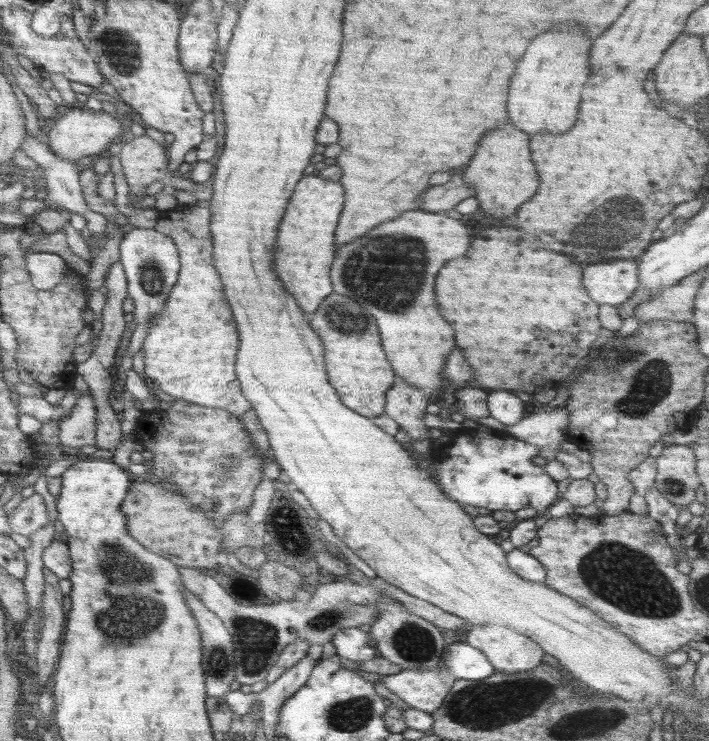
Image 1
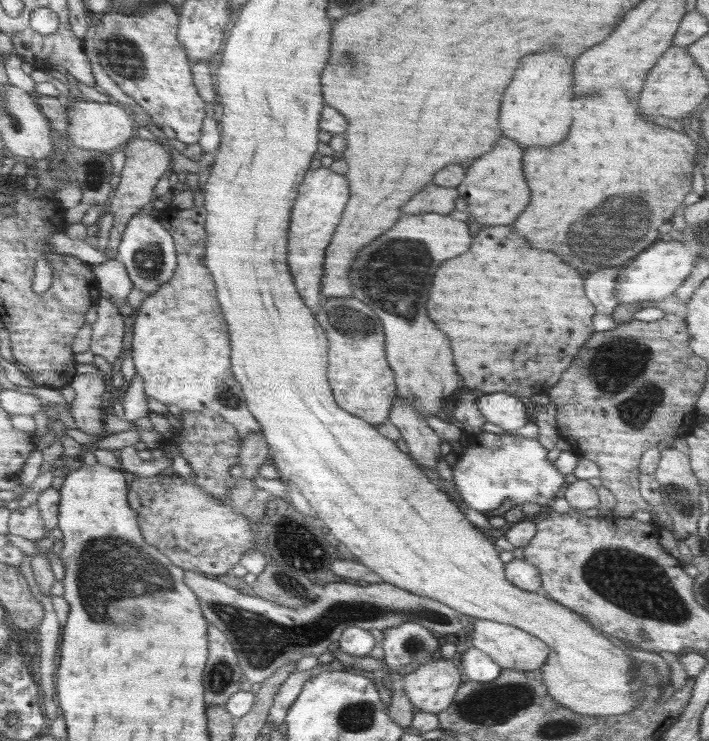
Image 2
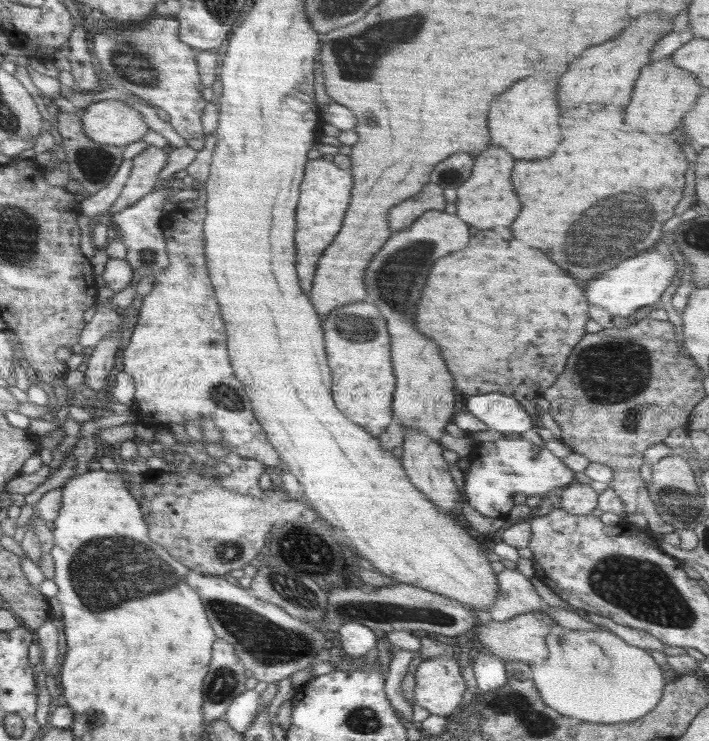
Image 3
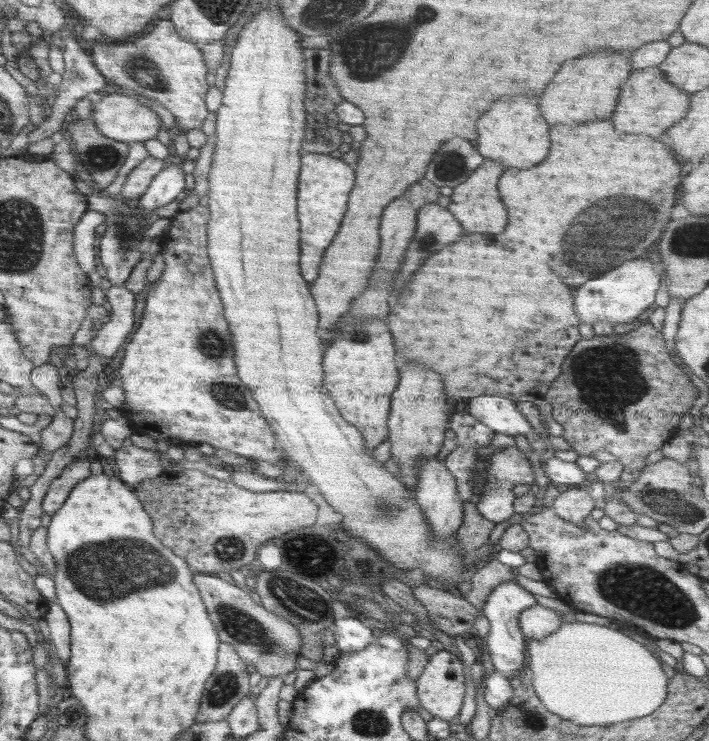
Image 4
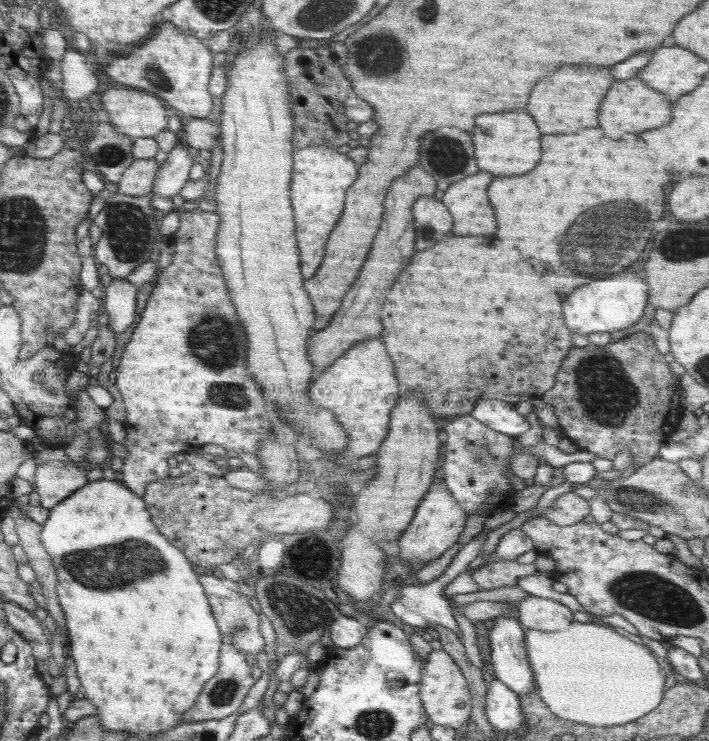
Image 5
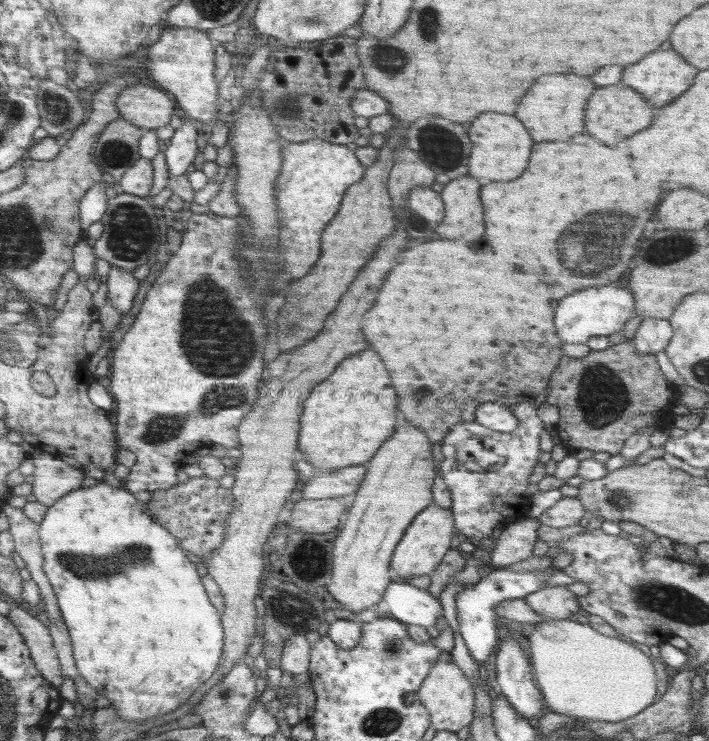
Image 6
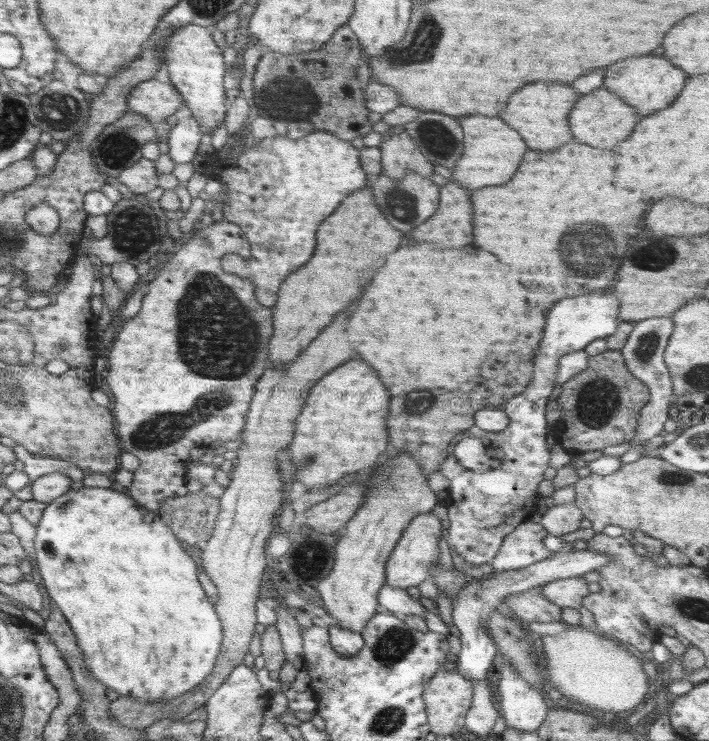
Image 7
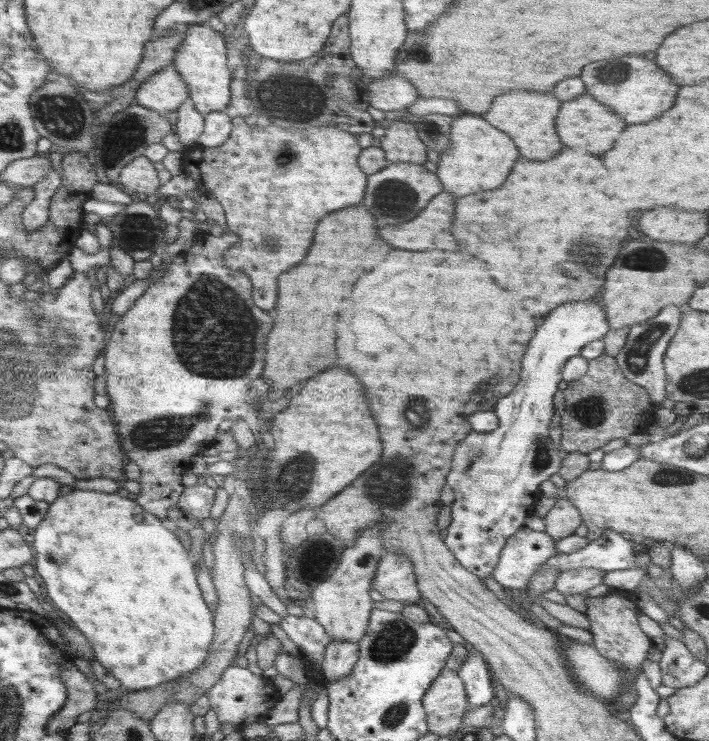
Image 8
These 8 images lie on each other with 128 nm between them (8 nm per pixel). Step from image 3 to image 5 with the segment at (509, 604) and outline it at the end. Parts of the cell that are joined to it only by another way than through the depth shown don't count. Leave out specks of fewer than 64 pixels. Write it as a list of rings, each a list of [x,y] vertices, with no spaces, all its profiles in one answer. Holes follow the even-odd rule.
[[[512,615],[496,617],[494,626],[488,632],[490,647],[492,647],[492,670],[494,676],[500,682],[504,682],[508,688],[516,691],[518,696],[532,692],[536,689],[534,676],[527,660],[527,651],[525,648],[526,633],[520,627],[519,619]]]

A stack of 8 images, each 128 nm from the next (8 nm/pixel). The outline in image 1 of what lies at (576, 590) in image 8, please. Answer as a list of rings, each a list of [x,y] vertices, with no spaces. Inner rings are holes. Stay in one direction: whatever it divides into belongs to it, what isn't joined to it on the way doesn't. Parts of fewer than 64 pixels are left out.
[[[481,624],[468,632],[466,643],[480,650],[497,672],[522,672],[543,664],[544,650],[510,627]]]

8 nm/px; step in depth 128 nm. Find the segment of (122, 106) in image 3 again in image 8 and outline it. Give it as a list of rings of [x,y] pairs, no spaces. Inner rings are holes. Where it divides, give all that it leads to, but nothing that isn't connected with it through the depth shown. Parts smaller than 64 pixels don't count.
[[[170,65],[153,73],[137,88],[134,102],[167,115],[176,111],[188,98],[186,83],[173,65]]]

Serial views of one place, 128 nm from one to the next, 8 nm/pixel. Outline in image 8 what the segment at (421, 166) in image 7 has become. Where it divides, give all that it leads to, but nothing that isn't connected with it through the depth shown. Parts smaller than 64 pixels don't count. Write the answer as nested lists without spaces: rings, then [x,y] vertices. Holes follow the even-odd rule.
[[[396,119],[390,123],[379,146],[384,151],[389,165],[411,163],[424,165],[427,148],[418,137],[418,125]]]

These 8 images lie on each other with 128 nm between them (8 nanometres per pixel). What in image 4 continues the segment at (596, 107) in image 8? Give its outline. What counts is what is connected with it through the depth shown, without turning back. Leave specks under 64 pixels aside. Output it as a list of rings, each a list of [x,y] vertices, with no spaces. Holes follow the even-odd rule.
[[[646,67],[634,69],[626,79],[616,112],[612,116],[612,122],[618,132],[628,134],[648,134],[648,136],[660,136],[664,134],[672,124],[682,120],[689,111],[691,94],[683,88],[673,85],[658,67]]]

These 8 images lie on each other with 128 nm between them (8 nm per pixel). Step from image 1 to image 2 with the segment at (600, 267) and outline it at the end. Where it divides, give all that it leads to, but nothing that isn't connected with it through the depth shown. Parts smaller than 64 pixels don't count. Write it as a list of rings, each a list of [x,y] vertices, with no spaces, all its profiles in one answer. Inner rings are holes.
[[[602,268],[596,272],[590,272],[584,280],[584,288],[586,288],[585,296],[594,305],[596,313],[611,315],[618,306],[614,289],[617,286],[617,278],[622,268]]]

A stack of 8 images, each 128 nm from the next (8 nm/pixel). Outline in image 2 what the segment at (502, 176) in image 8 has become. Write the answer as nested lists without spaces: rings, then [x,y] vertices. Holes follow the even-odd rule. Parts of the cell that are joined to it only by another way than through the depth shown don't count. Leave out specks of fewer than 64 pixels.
[[[540,50],[536,54],[524,56],[502,100],[500,126],[504,136],[516,140],[522,146],[552,146],[562,142],[572,122],[572,88],[572,60],[560,50]]]

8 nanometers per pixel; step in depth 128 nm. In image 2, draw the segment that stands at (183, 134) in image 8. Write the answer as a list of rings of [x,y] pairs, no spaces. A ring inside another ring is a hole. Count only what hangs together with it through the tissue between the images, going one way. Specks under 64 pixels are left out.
[[[150,208],[140,210],[130,219],[122,233],[115,260],[123,263],[133,287],[148,293],[149,296],[172,278],[178,265],[173,236],[162,227],[158,218],[151,214]]]

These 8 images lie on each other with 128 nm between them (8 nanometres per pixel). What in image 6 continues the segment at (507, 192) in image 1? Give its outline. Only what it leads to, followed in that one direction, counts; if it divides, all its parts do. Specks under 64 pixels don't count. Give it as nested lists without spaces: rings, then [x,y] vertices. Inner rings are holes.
[[[464,176],[444,186],[441,200],[445,204],[442,223],[436,227],[435,235],[454,240],[474,242],[484,236],[484,212],[480,204],[480,182]]]

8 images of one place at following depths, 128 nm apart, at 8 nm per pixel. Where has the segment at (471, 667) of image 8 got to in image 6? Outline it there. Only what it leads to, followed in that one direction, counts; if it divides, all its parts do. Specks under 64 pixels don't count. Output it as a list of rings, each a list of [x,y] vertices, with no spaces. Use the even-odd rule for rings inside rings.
[[[552,565],[544,570],[533,570],[532,572],[514,572],[506,568],[495,568],[488,571],[488,575],[482,576],[482,579],[476,584],[465,585],[465,589],[459,592],[456,599],[457,619],[460,627],[460,638],[464,640],[470,656],[474,662],[483,669],[486,660],[497,648],[499,643],[498,630],[495,625],[497,614],[493,612],[493,606],[511,598],[523,598],[531,592],[537,591],[545,583],[546,579],[556,571],[562,571],[552,568]]]

